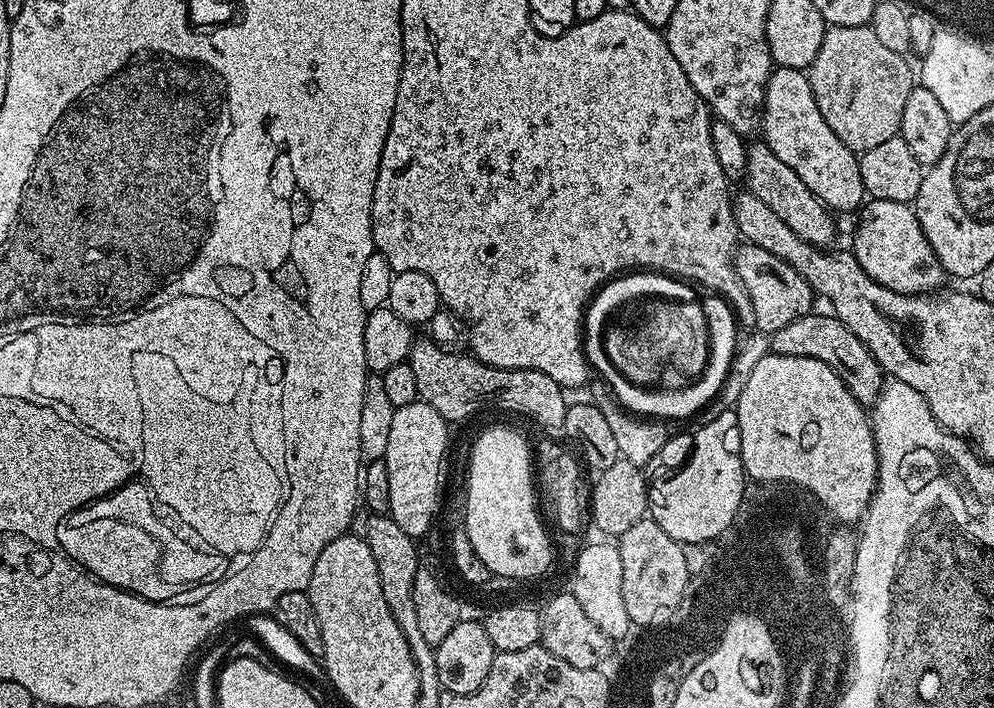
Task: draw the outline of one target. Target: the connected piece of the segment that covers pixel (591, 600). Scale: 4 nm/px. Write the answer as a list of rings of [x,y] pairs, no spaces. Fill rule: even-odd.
[[[604,543],[608,544],[588,544],[577,554],[570,591],[574,598],[578,598],[578,606],[582,606],[586,618],[590,618],[609,641],[616,642],[630,632],[626,598],[622,598],[622,554],[615,543]]]

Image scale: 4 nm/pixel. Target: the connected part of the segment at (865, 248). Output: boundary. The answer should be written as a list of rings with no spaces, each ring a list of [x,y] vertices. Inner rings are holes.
[[[871,199],[861,207],[859,216],[850,250],[870,278],[887,289],[908,295],[925,295],[942,286],[940,284],[946,280],[945,270],[938,262],[911,205]]]

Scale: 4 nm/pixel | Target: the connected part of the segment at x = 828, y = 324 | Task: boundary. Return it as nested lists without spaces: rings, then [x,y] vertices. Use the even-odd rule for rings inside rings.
[[[809,314],[794,318],[790,326],[782,326],[782,330],[771,333],[770,348],[778,356],[797,356],[798,358],[818,358],[818,362],[826,362],[846,382],[850,394],[854,394],[857,402],[865,406],[876,403],[880,390],[886,383],[885,373],[870,350],[853,332],[834,314],[816,316]]]

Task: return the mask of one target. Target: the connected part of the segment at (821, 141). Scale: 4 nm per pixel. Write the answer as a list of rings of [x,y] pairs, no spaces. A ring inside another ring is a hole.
[[[777,67],[769,76],[768,84],[764,88],[763,132],[763,143],[768,144],[770,150],[774,150],[774,154],[778,154],[778,158],[782,158],[782,162],[786,162],[786,166],[790,166],[790,170],[794,170],[794,174],[798,174],[798,178],[802,178],[802,182],[806,182],[806,186],[810,186],[813,194],[828,205],[833,213],[855,213],[865,203],[866,193],[857,153],[851,152],[846,142],[842,142],[842,138],[838,138],[838,134],[830,130],[826,118],[822,118],[822,110],[818,110],[818,102],[814,102],[814,90],[808,77],[801,69]]]

